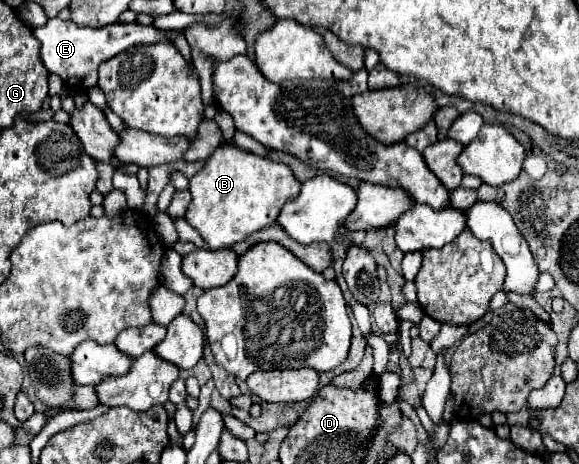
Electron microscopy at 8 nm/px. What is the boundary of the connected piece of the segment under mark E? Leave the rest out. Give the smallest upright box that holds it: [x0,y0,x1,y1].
[33,18,185,90]

